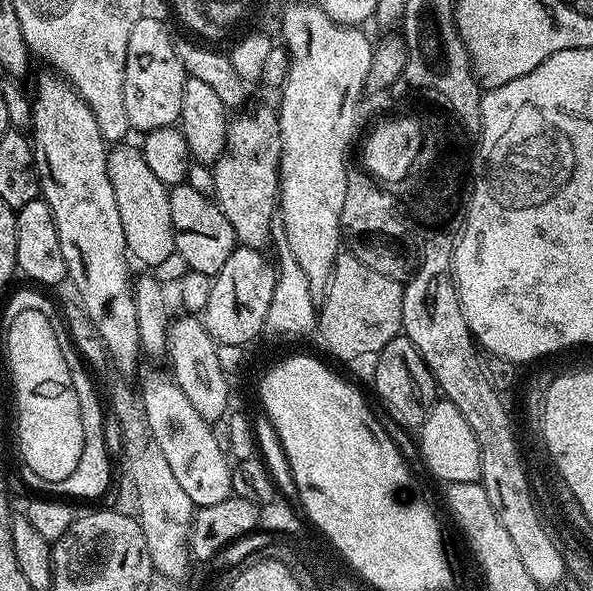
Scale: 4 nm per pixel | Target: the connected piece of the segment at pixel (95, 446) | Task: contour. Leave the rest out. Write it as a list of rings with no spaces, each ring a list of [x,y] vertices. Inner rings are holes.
[[[50,298],[44,303],[39,303],[39,307],[43,307],[43,312],[47,311],[45,317],[49,317],[49,325],[53,325],[53,334],[57,337],[57,345],[63,344],[62,355],[67,355],[65,365],[69,371],[75,371],[75,381],[73,389],[79,387],[77,401],[83,399],[83,415],[81,416],[81,437],[83,444],[81,445],[81,458],[77,460],[77,466],[73,469],[73,473],[69,473],[69,477],[65,477],[65,481],[57,481],[59,485],[59,497],[70,497],[75,499],[95,499],[102,500],[103,494],[113,486],[111,479],[111,451],[107,448],[107,431],[103,428],[103,407],[99,404],[99,395],[95,392],[95,387],[91,384],[91,375],[88,368],[79,371],[79,364],[75,363],[75,358],[81,355],[80,348],[75,347],[75,343],[71,338],[67,327],[63,324],[63,319],[58,315],[56,304]]]

